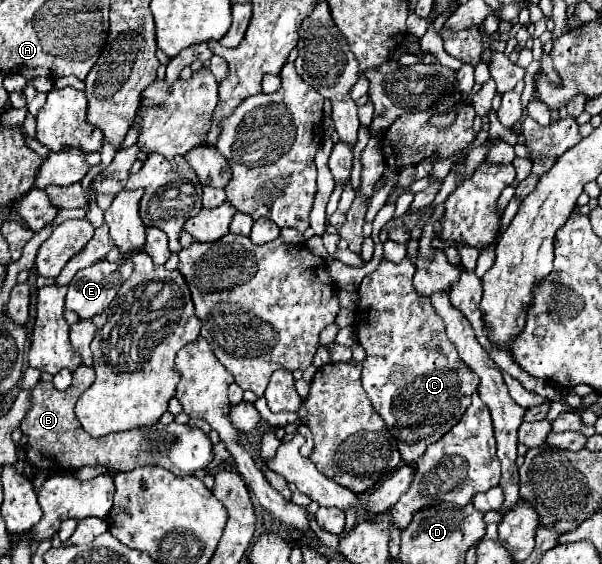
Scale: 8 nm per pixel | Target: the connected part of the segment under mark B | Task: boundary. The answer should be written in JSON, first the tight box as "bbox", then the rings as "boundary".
{"bbox":[21,366,211,476],"boundary":[[[81,366],[73,374],[73,384],[59,392],[51,382],[39,382],[31,392],[31,408],[21,422],[23,434],[27,434],[27,460],[37,470],[47,472],[71,472],[79,466],[107,466],[115,472],[127,472],[147,464],[159,464],[177,476],[189,476],[203,470],[211,458],[211,440],[199,428],[181,426],[171,422],[163,426],[161,422],[153,428],[141,428],[141,432],[117,432],[113,436],[103,436],[101,440],[89,436],[75,416],[74,407],[83,390],[87,390],[95,380],[91,366]]]}

